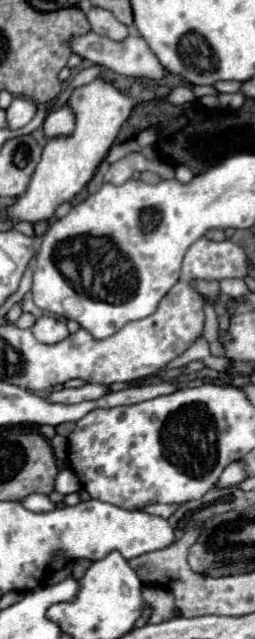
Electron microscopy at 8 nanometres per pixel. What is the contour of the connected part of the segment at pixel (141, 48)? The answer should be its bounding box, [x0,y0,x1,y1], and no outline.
[68,31,166,81]

